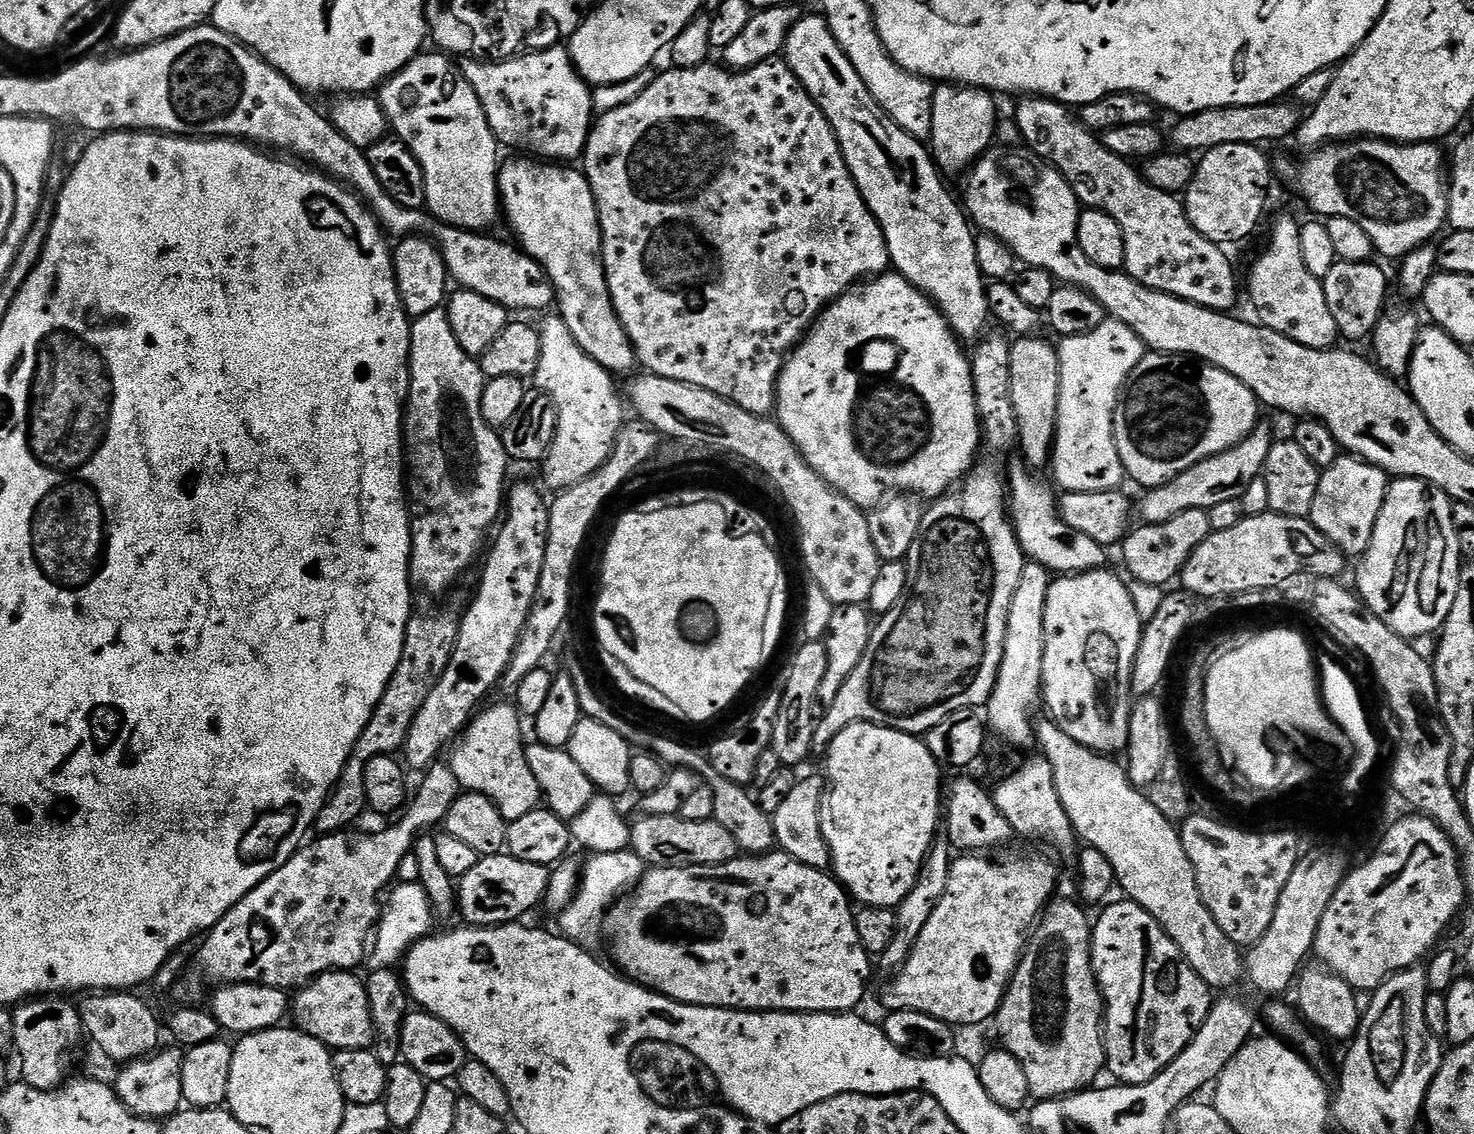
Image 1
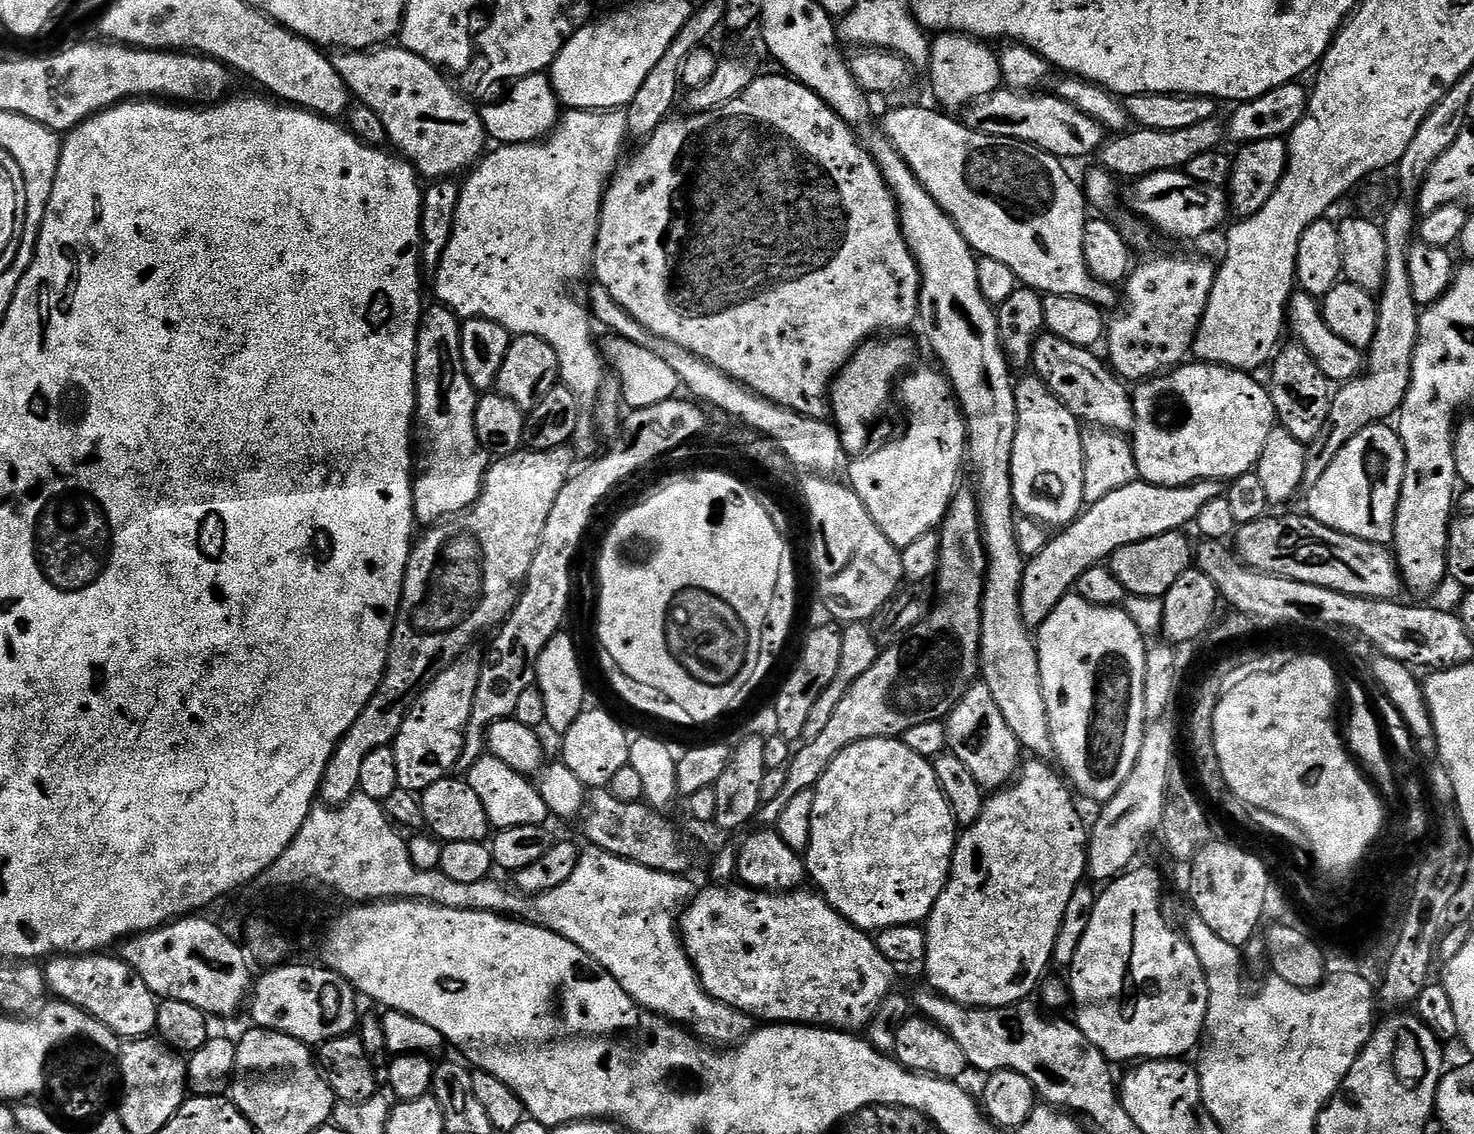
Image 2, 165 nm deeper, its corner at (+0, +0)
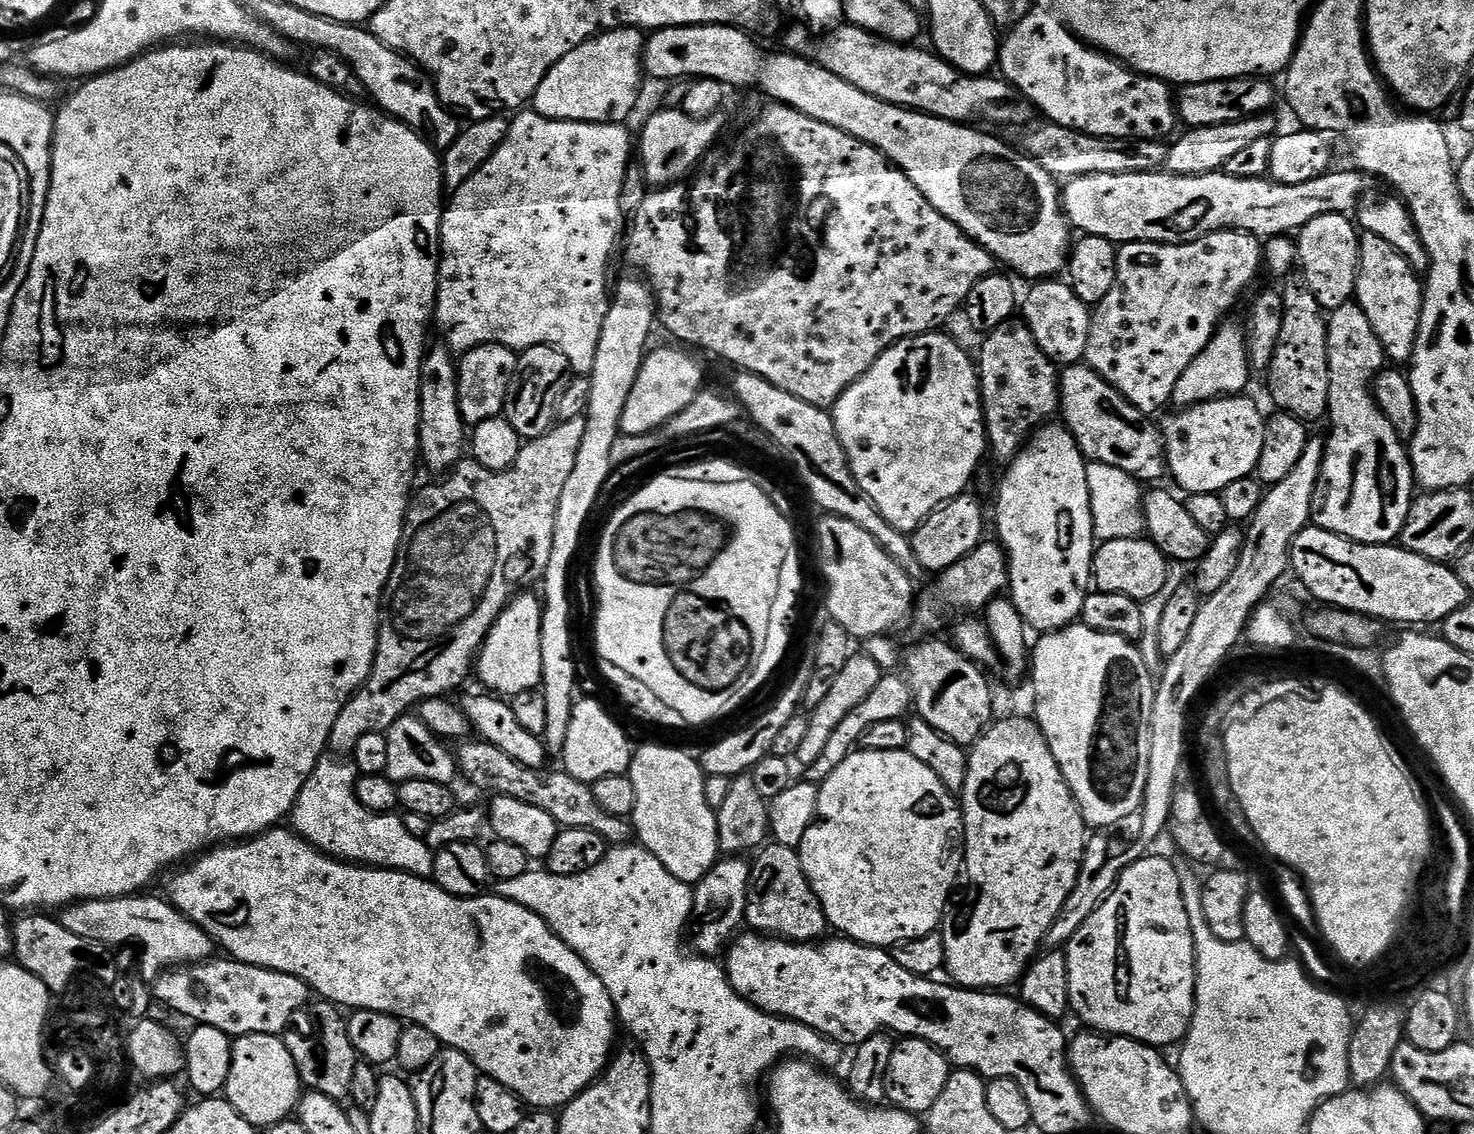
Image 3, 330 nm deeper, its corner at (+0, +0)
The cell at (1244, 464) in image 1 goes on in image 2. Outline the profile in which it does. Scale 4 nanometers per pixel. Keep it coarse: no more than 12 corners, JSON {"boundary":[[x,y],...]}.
{"boundary":[[1219,480],[1137,482],[1087,505],[1024,565],[1039,629],[1088,568],[1187,529]]}

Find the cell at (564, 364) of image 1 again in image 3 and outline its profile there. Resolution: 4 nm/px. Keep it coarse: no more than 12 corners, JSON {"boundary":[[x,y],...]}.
{"boundary":[[534,110],[451,193],[435,323],[594,370],[634,156]]}

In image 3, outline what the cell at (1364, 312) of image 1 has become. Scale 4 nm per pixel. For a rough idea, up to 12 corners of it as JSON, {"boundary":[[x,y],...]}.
{"boundary":[[1349,302],[1328,316],[1330,398],[1311,523],[1391,544],[1412,461],[1374,395],[1386,357]]}

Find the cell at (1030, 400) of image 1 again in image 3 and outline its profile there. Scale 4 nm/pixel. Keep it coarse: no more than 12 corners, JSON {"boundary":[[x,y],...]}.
{"boundary":[[1049,422],[996,500],[1010,599],[1036,634],[1093,587],[1086,457]]}

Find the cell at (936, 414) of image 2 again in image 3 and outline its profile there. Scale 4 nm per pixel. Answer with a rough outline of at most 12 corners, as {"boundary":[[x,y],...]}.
{"boundary":[[907,336],[830,409],[905,534],[986,456],[977,365]]}

